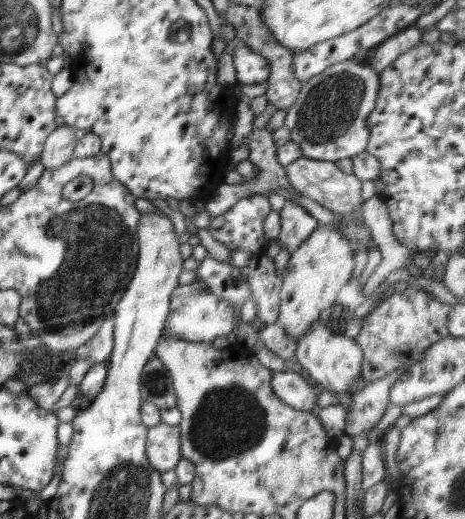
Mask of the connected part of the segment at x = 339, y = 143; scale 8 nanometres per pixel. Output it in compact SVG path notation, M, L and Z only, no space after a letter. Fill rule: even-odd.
M354 57L328 66L322 73L302 84L296 96L296 102L290 106L284 121L284 127L290 129L290 139L297 143L301 155L307 159L336 162L338 159L351 158L366 149L369 138L367 123L374 109L378 90L381 89L379 73L370 67L369 60L354 60Z

